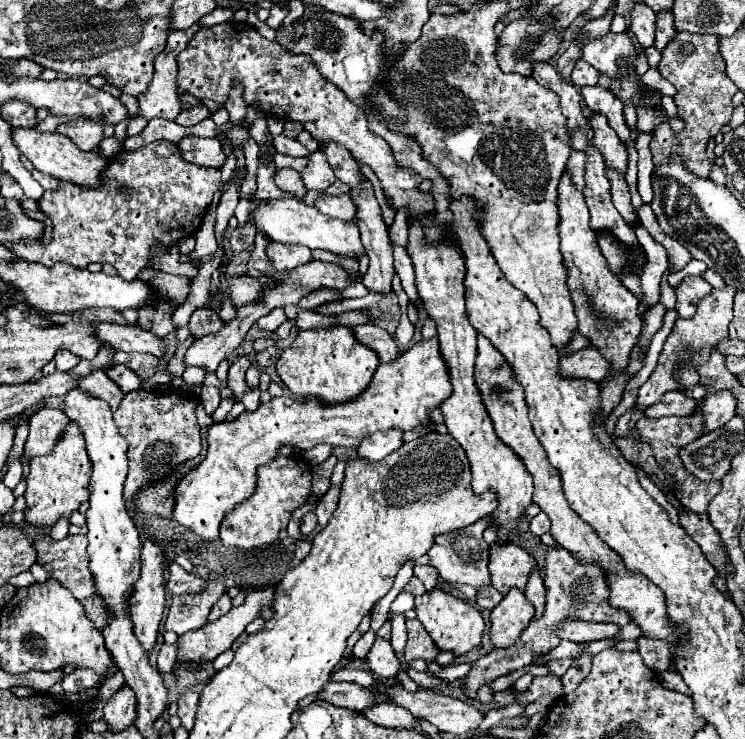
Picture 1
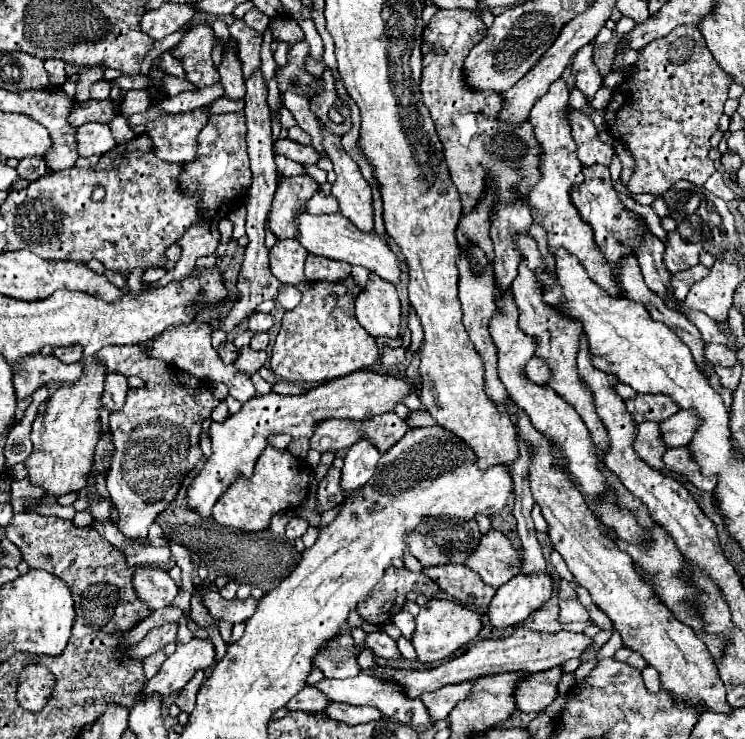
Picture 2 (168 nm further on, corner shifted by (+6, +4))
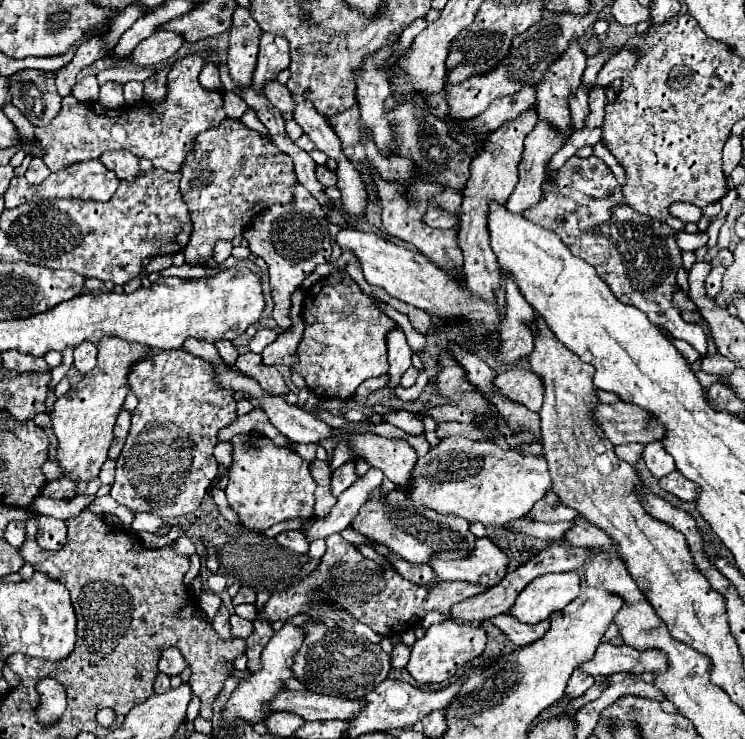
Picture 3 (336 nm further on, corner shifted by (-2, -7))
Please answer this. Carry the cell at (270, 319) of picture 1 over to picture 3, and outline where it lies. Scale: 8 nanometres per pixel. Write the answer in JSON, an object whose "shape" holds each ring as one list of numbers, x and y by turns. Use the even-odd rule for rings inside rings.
{"shape":[[258,329,248,347,250,347,252,353,262,353,266,345,270,345,270,343,276,341,276,337,278,337,278,333,272,331,272,329]]}

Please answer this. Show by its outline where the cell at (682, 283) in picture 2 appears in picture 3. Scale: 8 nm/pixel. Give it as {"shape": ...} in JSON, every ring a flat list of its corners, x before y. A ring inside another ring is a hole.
{"shape":[[712,267,710,275,708,275,708,279,706,279,706,293,708,293,708,297,714,297,714,295,720,291,724,271,726,271,726,267]]}

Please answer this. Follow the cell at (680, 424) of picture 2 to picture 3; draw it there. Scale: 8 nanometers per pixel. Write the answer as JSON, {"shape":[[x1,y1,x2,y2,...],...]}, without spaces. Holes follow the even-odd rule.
{"shape":[[660,441,646,445,646,449,642,453,646,453,646,467,656,479,660,479,660,477,664,477,676,469,672,463,672,457,664,451]]}

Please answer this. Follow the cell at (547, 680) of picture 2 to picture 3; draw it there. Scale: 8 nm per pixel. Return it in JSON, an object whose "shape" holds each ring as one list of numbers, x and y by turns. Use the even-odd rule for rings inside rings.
{"shape":[[576,669,572,673,570,681,568,681,568,695,570,695,570,699,584,695,592,685,594,685,594,677,584,673,584,671,580,671,580,669]]}

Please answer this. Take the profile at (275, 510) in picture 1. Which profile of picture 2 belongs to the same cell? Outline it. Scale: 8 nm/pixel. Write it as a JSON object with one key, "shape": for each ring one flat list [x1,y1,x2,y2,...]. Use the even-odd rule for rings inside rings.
{"shape":[[266,446,266,450,256,460,254,476,244,480,236,480,214,504,212,520,220,526,238,528,244,532,262,532,270,526,270,518,280,510,296,508,306,498,308,492,308,476,310,466,298,458,294,458,288,450,274,450]]}

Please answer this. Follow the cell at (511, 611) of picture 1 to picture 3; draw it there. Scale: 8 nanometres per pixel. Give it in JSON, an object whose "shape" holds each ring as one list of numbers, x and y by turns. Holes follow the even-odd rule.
{"shape":[[574,571,548,573,536,577,520,593,512,607,512,615,522,623,538,623,554,611,564,609,580,593,580,575]]}

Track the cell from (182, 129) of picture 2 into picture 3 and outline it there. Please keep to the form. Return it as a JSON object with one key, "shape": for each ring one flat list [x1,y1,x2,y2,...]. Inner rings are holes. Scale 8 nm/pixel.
{"shape":[[206,55,178,59,168,73,168,95,160,103,140,101,134,107,106,109,100,103,80,103,72,95,64,97,58,117,48,127,36,127,36,139,44,147,42,161,50,171,60,171,86,159,98,159,104,151,130,151,140,159,150,159,156,169,180,171,196,135,226,119,222,93,208,91,198,81,204,63]]}

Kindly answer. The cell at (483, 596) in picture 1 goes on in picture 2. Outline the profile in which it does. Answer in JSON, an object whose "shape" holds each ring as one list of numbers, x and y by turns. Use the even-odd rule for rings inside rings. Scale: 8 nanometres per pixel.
{"shape":[[446,564,442,568,424,568,424,574,464,606,486,608,496,592,494,588,486,586,468,566]]}

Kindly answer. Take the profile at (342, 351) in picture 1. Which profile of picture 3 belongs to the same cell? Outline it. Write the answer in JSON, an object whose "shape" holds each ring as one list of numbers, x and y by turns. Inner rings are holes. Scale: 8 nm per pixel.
{"shape":[[332,271,308,289,302,317,306,329,296,351,300,363,292,367,292,371,304,377,314,395,322,399,348,399,366,379,386,375,386,335,396,329,398,323,380,311,378,303,366,297,346,271]]}

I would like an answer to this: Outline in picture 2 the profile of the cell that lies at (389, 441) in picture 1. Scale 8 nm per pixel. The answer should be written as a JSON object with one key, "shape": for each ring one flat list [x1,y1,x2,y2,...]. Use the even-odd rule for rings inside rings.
{"shape":[[358,440,356,444,352,444,352,448,344,458,342,480,340,480,342,494,348,494,354,488,360,488,362,484,366,484,376,470,378,458,380,458,380,452,372,448,370,440]]}

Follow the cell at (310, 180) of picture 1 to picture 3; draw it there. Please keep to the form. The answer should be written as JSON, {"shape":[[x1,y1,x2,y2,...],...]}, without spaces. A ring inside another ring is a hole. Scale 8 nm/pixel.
{"shape":[[300,183,292,185,292,195,294,195,292,203,268,207,268,211,262,211,260,217,254,217,244,231,244,239,250,243,252,255,264,259,268,265,270,289,274,301,272,317,282,331,288,331,292,327,290,321,292,293,316,269,316,265,328,263,332,253,328,221,320,203]]}

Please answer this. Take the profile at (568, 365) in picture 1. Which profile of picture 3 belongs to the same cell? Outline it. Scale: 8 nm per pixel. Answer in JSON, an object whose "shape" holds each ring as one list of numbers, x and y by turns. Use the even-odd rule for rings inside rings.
{"shape":[[512,367,512,369,496,375,492,385,494,385,494,393,498,393,504,399,510,399,514,403,522,403,524,407,528,407,534,413,538,413,542,407,544,387,540,385,540,379,532,371]]}

